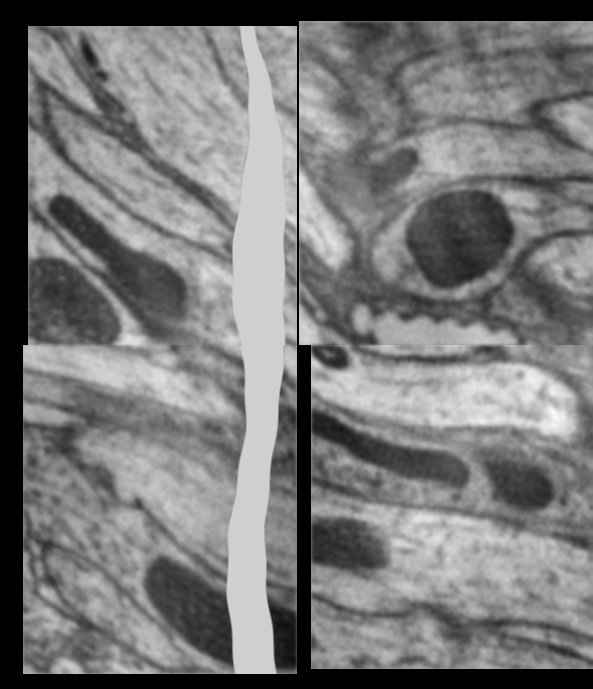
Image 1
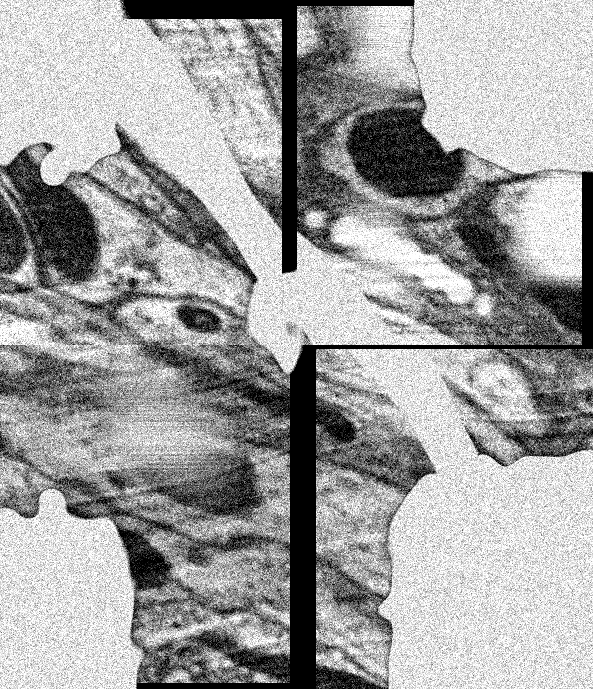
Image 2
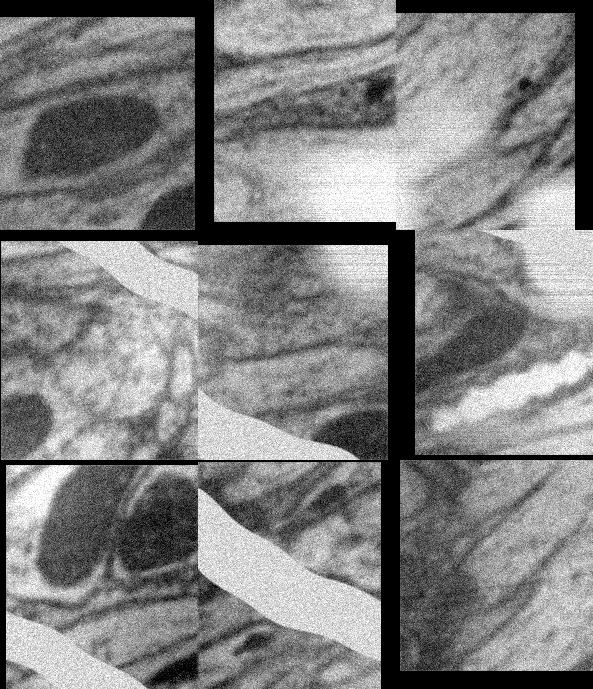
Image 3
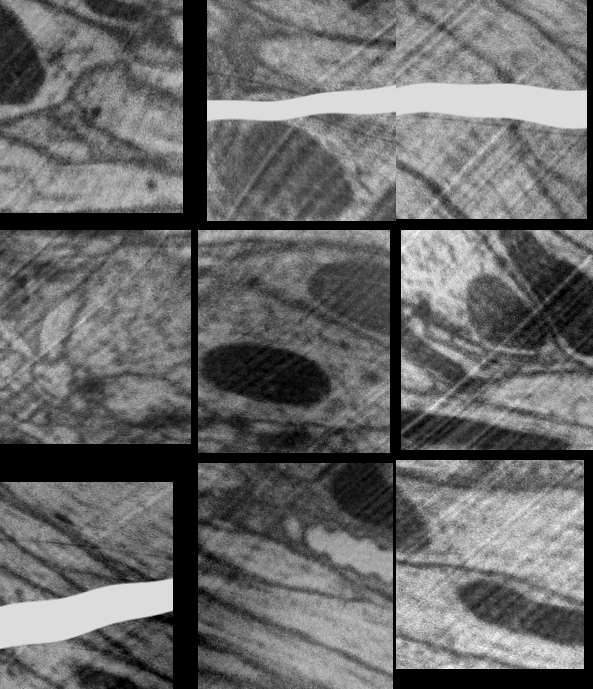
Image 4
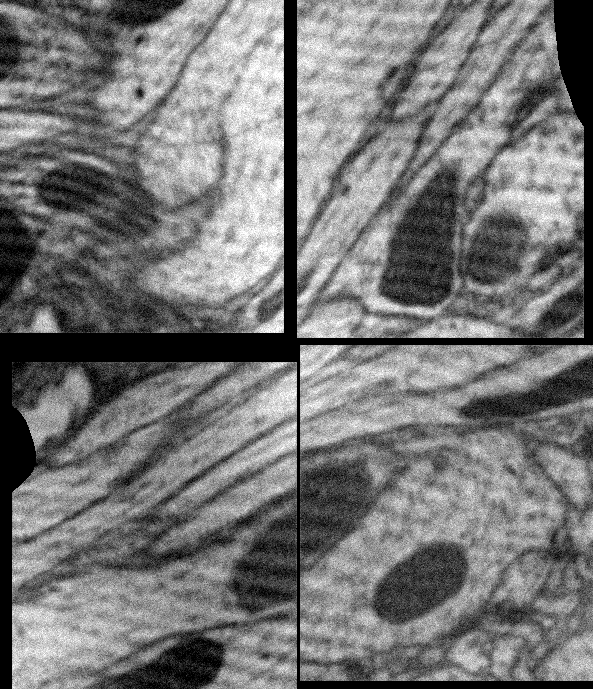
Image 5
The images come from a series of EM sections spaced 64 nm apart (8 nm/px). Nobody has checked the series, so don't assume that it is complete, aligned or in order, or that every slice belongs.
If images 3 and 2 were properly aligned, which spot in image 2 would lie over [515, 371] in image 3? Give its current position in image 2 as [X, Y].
[457, 269]

